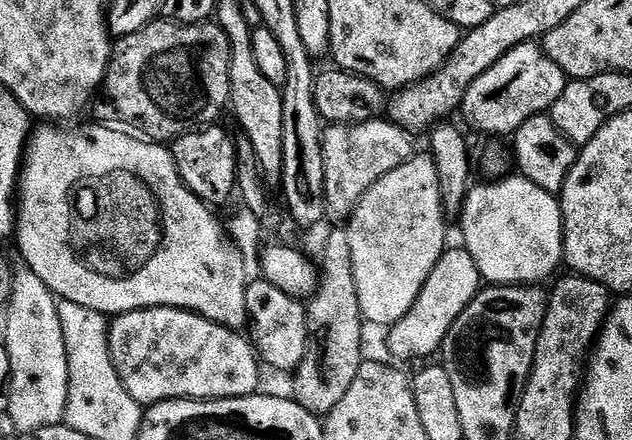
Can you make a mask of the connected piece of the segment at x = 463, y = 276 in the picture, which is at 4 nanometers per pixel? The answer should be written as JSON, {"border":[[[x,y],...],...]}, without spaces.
{"border":[[[466,248],[457,249],[451,249],[440,257],[426,281],[422,282],[421,294],[410,311],[390,326],[387,347],[393,356],[399,359],[421,359],[434,352],[436,354],[452,321],[475,299],[482,288],[483,279],[471,255]]]}

